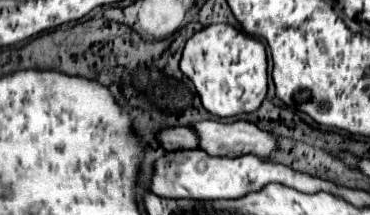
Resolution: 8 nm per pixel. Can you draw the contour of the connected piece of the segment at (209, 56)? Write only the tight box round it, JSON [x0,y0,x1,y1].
[181,25,267,117]

